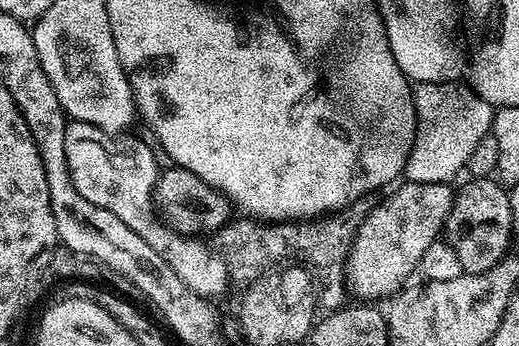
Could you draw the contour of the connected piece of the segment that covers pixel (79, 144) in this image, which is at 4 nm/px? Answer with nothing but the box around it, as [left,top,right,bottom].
[65,120,225,298]

